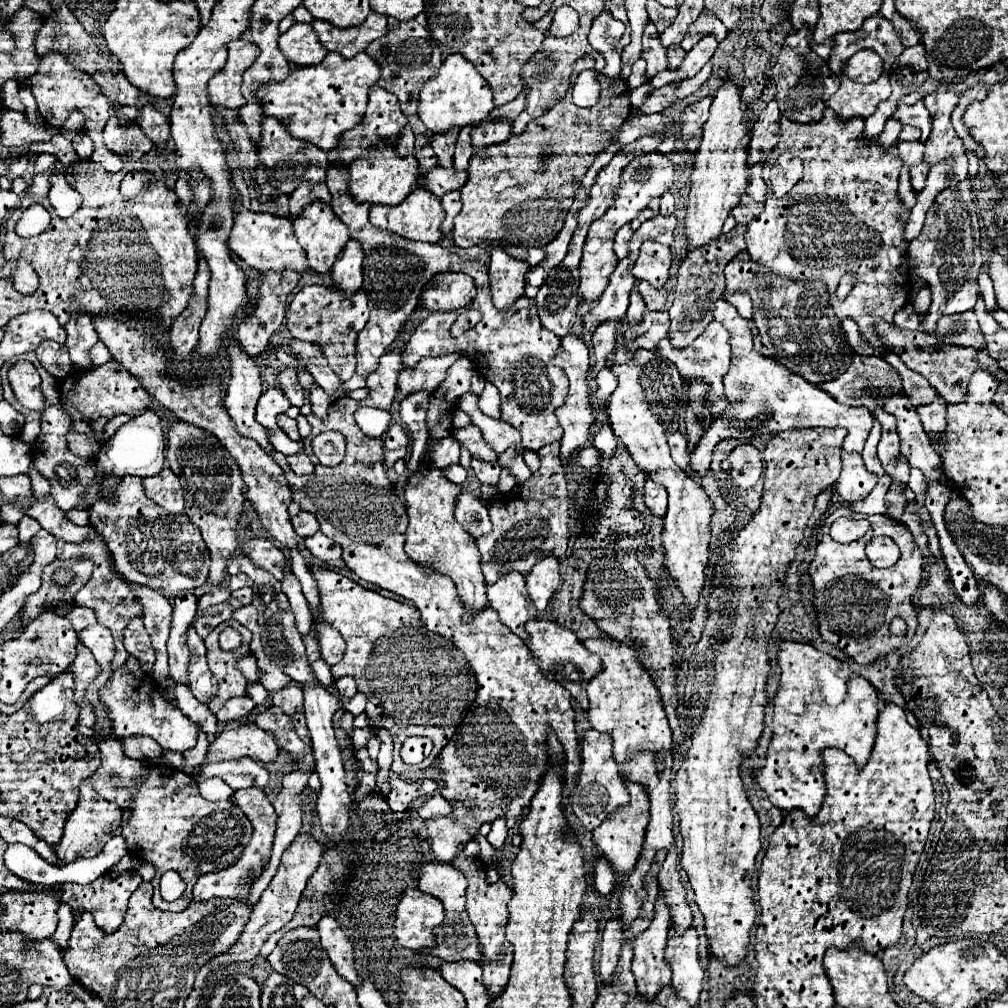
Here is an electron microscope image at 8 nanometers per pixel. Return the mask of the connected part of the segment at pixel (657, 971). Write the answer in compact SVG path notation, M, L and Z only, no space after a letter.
M659 889L651 925L633 939L635 955L633 955L631 971L635 975L639 993L649 999L655 999L657 989L661 985L670 985L671 983L672 973L665 961L669 921L671 921L669 907L665 903L663 891Z

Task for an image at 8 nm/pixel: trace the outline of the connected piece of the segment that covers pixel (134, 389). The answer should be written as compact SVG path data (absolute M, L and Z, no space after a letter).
M109 361L105 365L93 366L93 371L83 372L77 381L76 387L85 389L61 389L61 405L69 411L73 417L71 427L79 433L85 433L91 439L97 439L103 443L103 429L105 423L118 414L128 414L131 418L142 414L152 408L154 401L141 387L137 377L133 377L129 371L125 371L123 365L117 365L117 361Z

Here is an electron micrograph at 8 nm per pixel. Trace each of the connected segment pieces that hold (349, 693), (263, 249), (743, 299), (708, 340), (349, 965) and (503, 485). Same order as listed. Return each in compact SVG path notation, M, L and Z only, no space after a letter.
M341 677L341 679L337 679L335 687L337 687L339 695L345 697L345 699L351 699L351 697L357 693L357 687L355 687L353 677Z
M245 207L235 209L235 223L227 239L227 247L235 257L243 259L249 267L257 271L277 271L277 269L311 271L309 265L305 265L303 249L297 243L291 221L285 217L275 217L271 213L253 213Z
M737 291L737 293L727 295L727 297L723 297L723 299L729 301L731 305L735 305L743 317L751 317L751 297L749 297L747 293Z
M711 321L707 325L707 329L689 347L685 347L685 349L671 347L671 341L667 337L657 347L657 353L661 353L665 359L669 359L679 369L679 373L683 375L683 379L697 377L697 379L705 379L709 383L711 389L709 389L709 395L707 395L707 409L713 415L721 413L721 409L727 409L727 405L729 405L729 401L725 401L725 395L723 395L723 375L729 369L729 355L727 355L727 351L729 349L727 349L725 341L721 343L721 339L719 339L719 323L717 321Z
M323 917L319 921L317 927L319 935L321 935L321 945L327 949L329 959L335 965L335 971L345 977L345 981L349 981L353 987L361 985L359 973L355 969L355 959L353 959L353 945L349 943L349 939L345 937L343 929L339 927L339 923L333 917Z
M507 467L501 469L501 477L499 477L499 493L509 493L509 489L513 489L513 485L517 485L517 479L511 475L511 471Z

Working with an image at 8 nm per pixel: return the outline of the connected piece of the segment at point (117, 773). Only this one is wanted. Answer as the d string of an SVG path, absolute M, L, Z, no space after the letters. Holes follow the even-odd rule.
M119 739L101 741L99 751L101 751L101 767L91 777L93 785L103 797L113 797L113 801L117 797L117 803L121 807L133 809L131 819L123 823L121 835L125 837L127 845L133 845L133 853L137 853L137 857L155 865L155 877L151 879L151 885L155 889L153 905L161 911L187 909L191 903L193 885L201 875L227 869L239 859L243 847L247 845L253 833L249 819L231 801L221 803L205 801L199 795L197 783L191 775L165 765L147 767L137 759L125 757ZM137 775L145 775L147 781L141 787L131 787L131 779L135 779ZM111 777L117 777L121 781L121 789L117 791L117 795ZM169 869L177 871L181 879L187 883L187 889L181 895L181 899L173 903L167 903L159 897L159 879Z

